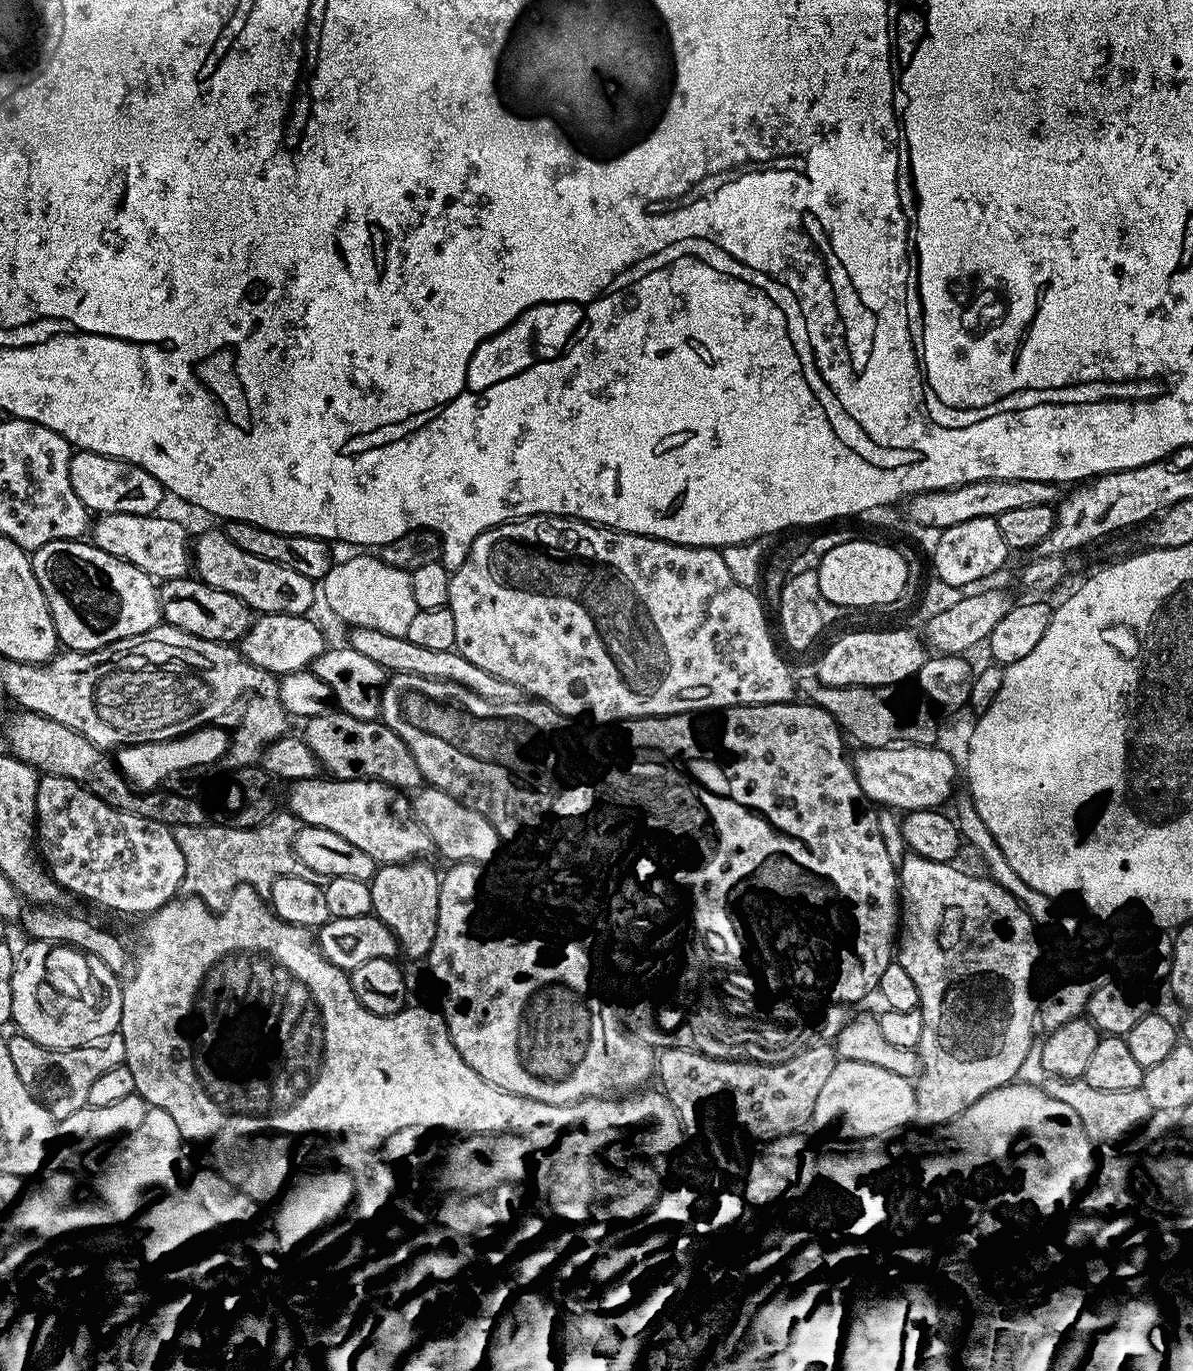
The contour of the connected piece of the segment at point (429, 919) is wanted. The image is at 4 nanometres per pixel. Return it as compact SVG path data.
M423 859L407 860L404 864L382 864L377 867L370 881L371 915L376 916L394 934L399 951L412 960L423 961L434 946L434 934L438 930L439 871L435 872Z

